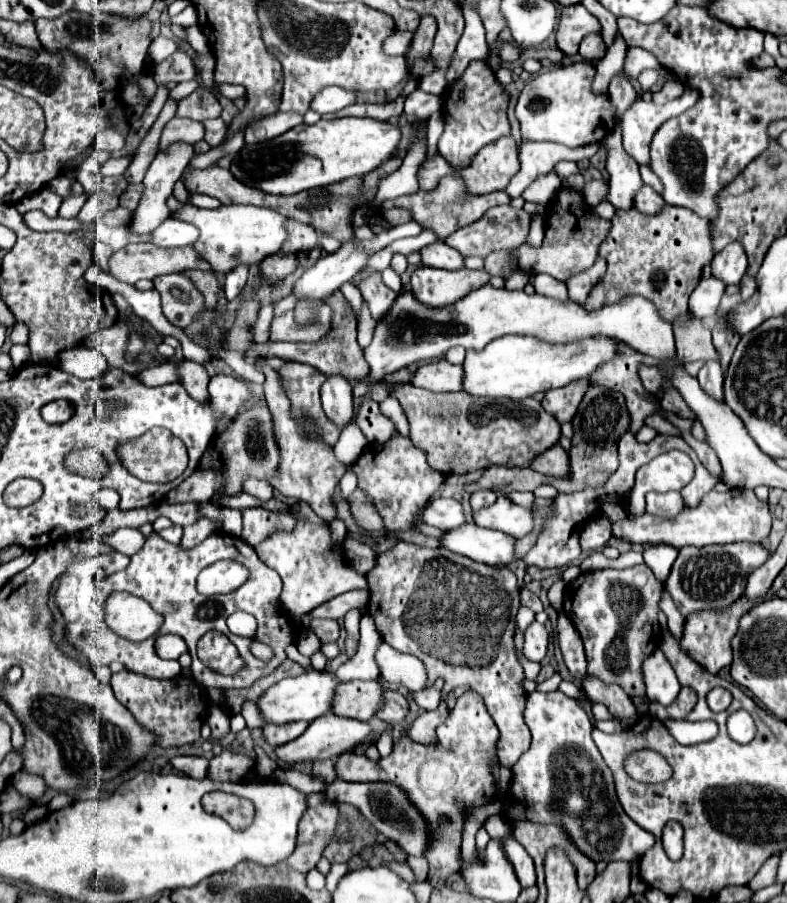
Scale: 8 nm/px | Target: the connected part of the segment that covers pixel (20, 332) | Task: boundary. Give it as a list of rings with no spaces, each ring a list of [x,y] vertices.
[[[16,323],[10,334],[13,344],[27,344],[29,339],[28,326],[24,323]]]

